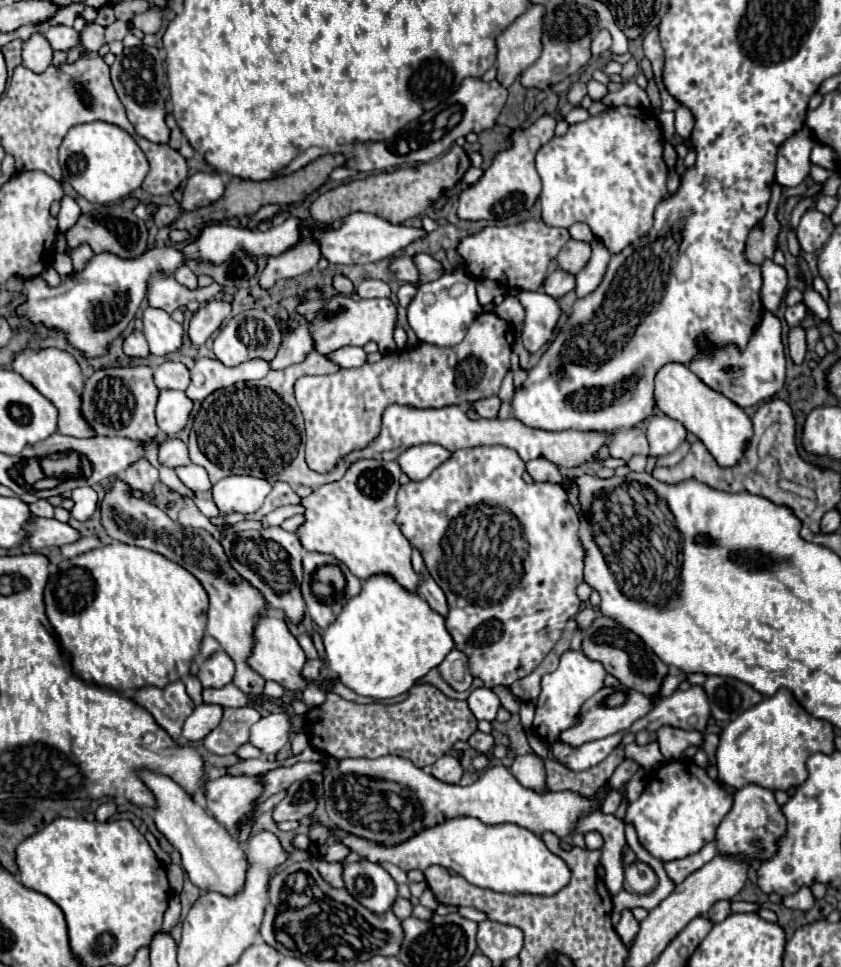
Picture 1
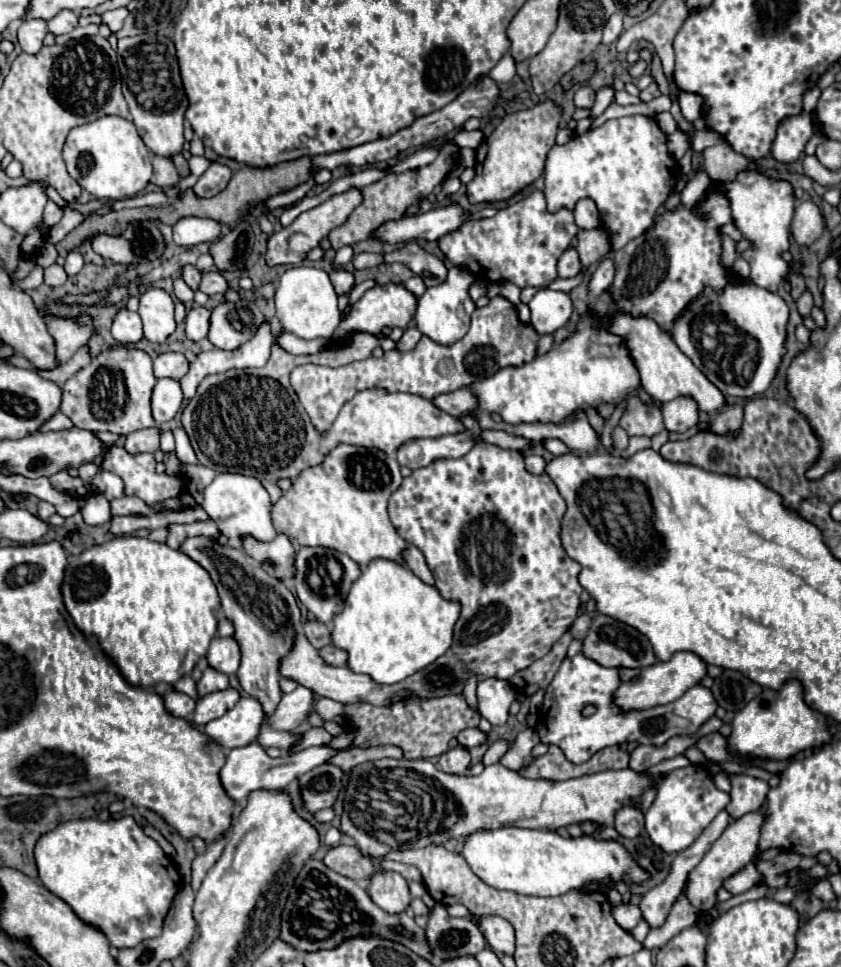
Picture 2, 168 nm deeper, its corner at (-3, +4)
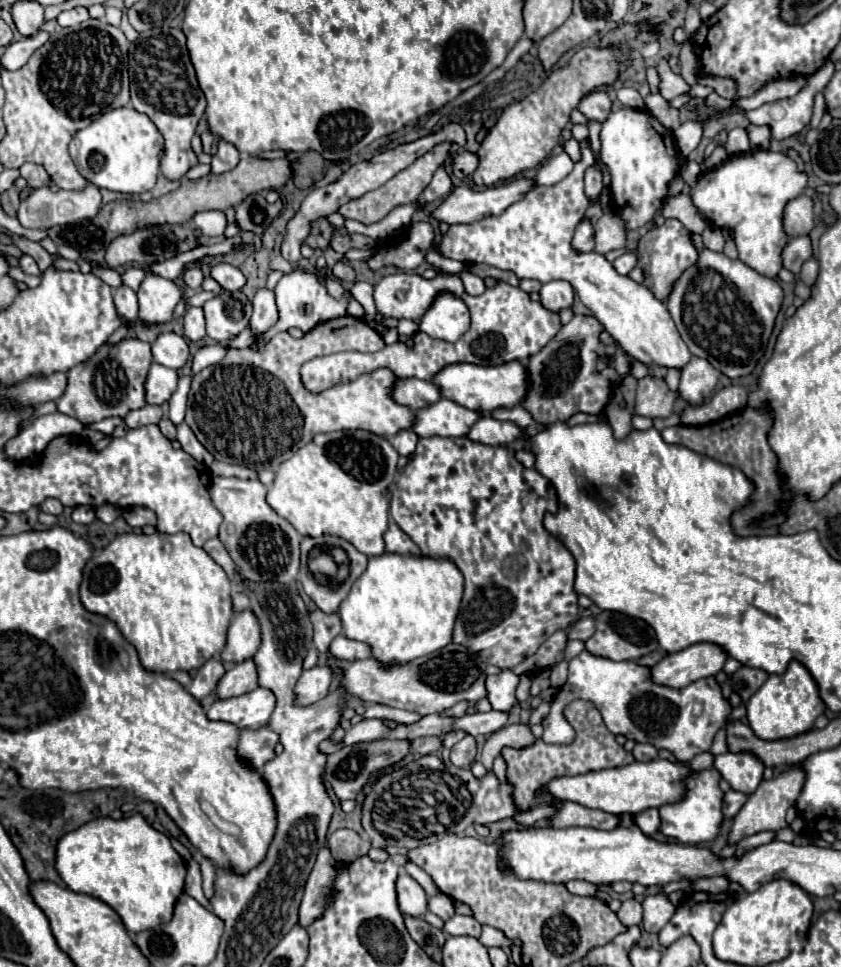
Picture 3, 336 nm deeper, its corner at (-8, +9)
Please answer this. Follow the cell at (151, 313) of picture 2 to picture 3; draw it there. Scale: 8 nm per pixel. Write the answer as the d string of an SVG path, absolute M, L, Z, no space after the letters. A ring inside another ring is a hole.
M147 274L137 290L139 318L145 322L165 324L173 318L173 310L181 300L181 292L173 280Z

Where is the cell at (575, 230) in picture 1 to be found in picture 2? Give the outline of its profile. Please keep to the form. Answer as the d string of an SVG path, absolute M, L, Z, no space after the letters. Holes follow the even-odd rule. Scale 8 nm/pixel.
M580 199L574 207L574 219L580 229L596 229L600 227L600 215L590 199Z

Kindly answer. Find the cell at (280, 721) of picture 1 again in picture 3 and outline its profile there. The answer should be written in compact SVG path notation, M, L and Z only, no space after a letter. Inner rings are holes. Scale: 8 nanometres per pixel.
M317 664L309 670L303 670L301 678L297 680L295 694L297 694L299 702L303 702L303 706L307 706L307 704L323 698L329 692L331 682L333 682L331 668L325 664Z

